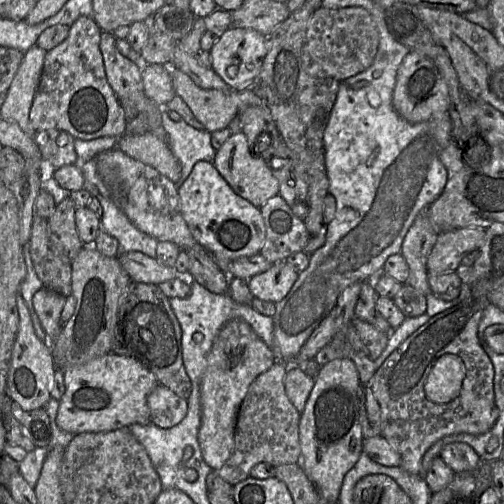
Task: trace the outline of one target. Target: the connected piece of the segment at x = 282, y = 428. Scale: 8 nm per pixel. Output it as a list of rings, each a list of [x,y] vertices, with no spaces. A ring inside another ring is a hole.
[[[276,361],[248,387],[237,414],[233,449],[225,464],[216,470],[232,486],[250,477],[251,469],[258,463],[267,463],[272,467],[301,463],[300,413],[285,393],[283,379],[287,370],[284,362]]]

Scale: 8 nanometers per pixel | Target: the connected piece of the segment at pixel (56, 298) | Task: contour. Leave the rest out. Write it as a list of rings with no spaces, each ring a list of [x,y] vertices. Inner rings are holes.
[[[46,287],[38,290],[33,296],[33,306],[40,324],[47,335],[48,345],[59,336],[63,324],[60,316],[66,298]]]

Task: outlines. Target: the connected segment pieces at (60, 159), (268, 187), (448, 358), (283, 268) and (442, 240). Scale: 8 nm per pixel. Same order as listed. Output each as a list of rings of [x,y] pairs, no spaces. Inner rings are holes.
[[[54,128],[35,131],[34,140],[44,164],[51,170],[79,163],[74,138],[68,132]]]
[[[241,131],[232,133],[222,147],[216,151],[213,164],[237,195],[258,208],[269,198],[279,194],[279,183],[271,169],[263,159],[251,154],[247,139]]]
[[[454,354],[441,356],[426,379],[424,385],[426,397],[436,404],[454,400],[460,394],[464,377],[465,366],[459,356]]]
[[[280,260],[272,263],[271,267],[265,272],[256,274],[248,279],[248,287],[254,298],[273,303],[283,299],[298,277],[298,272],[285,260]]]
[[[467,227],[440,232],[427,258],[429,274],[457,271],[464,257],[482,246],[485,229]]]

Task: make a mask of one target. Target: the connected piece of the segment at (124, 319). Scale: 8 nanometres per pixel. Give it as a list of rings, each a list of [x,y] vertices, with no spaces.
[[[132,281],[120,300],[111,352],[129,357],[147,368],[158,384],[187,399],[191,381],[182,362],[181,329],[169,298],[152,283]]]

